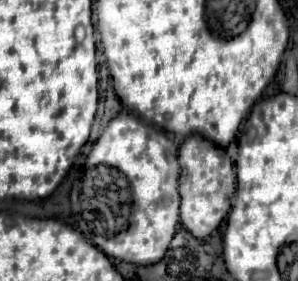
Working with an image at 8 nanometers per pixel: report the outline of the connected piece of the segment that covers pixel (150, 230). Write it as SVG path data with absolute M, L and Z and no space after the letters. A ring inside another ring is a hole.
M122 111L92 145L86 165L90 169L76 179L70 197L78 229L108 257L140 265L160 261L180 225L178 147L174 141L158 127ZM114 167L122 173L120 177Z

